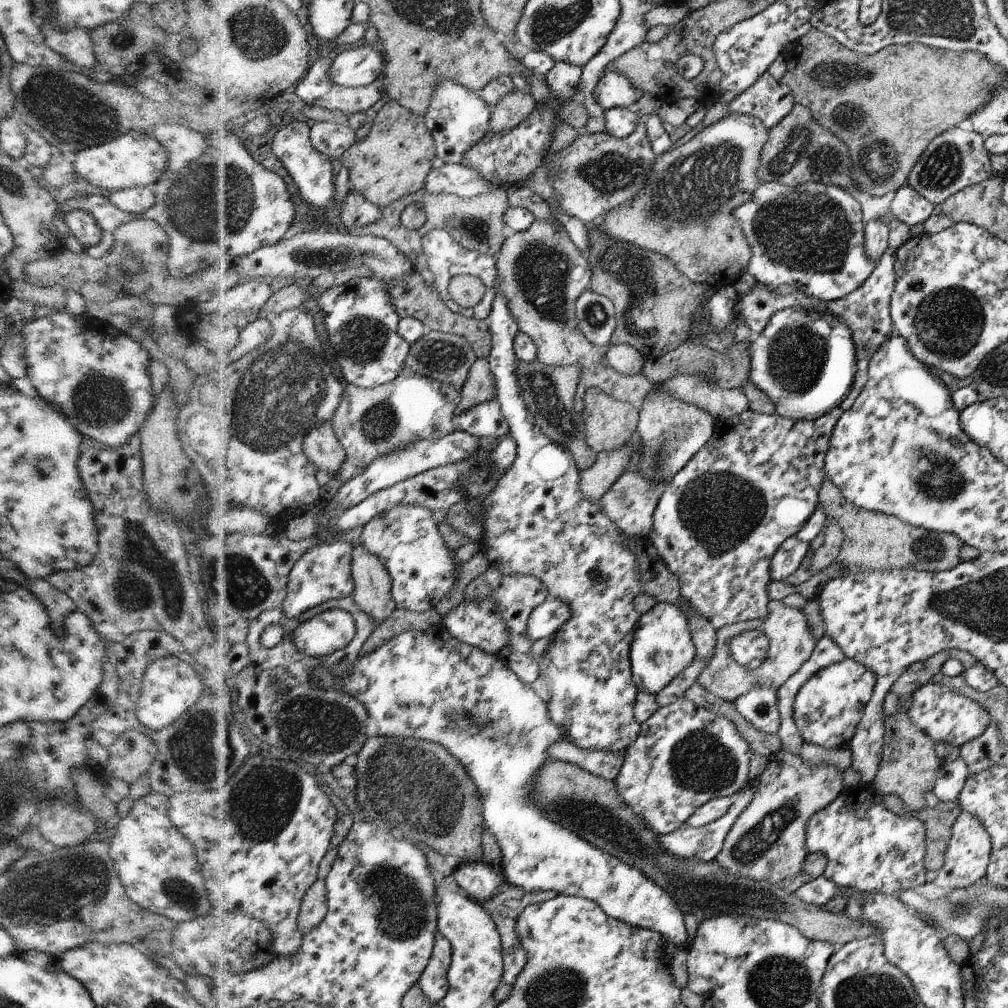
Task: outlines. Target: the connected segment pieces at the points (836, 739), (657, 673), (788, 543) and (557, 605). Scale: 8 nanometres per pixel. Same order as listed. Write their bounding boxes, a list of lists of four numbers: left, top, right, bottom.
[[793,658,876,748],[631,603,696,695],[772,535,810,580],[527,598,571,642]]

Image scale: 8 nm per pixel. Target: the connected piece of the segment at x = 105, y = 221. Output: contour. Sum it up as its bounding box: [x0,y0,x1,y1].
[58,195,132,258]

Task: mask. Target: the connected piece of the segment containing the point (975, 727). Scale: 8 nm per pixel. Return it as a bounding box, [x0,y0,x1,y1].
[908,682,992,747]

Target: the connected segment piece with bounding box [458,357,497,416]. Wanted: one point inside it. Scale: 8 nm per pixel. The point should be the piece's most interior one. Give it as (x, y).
(480, 386)

